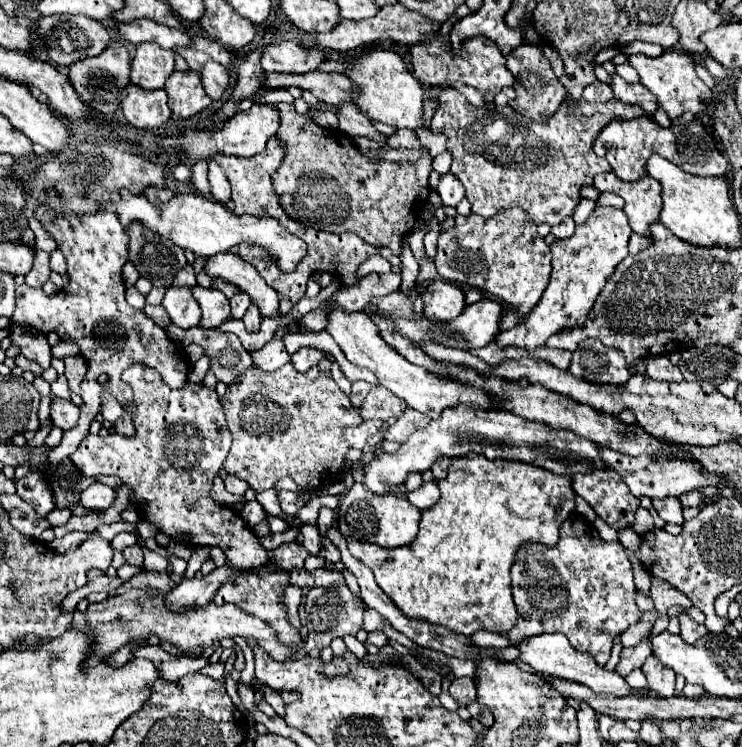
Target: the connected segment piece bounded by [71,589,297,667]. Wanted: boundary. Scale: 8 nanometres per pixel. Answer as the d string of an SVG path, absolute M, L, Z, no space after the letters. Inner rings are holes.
M129 589L115 597L107 597L105 601L91 603L85 613L75 609L71 627L77 631L91 631L91 635L95 635L95 655L91 659L87 659L87 667L93 667L95 659L103 659L103 655L115 653L123 645L127 645L129 639L135 639L135 637L147 639L149 633L155 633L161 639L171 641L177 649L187 651L187 653L195 651L197 647L207 649L215 641L221 641L225 637L255 637L259 641L259 645L275 661L285 661L293 653L297 653L295 647L287 647L287 645L279 643L279 637L275 635L275 629L269 623L261 621L259 617L247 615L237 605L207 603L205 607L189 609L183 613L171 613L169 609L165 609L165 597L157 597L157 595L141 591L141 589Z

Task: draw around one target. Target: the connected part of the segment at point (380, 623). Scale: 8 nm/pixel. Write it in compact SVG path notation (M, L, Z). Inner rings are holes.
M369 609L369 611L365 613L365 631L367 631L367 633L383 631L383 627L391 627L391 623L389 623L383 615L379 615L377 611Z

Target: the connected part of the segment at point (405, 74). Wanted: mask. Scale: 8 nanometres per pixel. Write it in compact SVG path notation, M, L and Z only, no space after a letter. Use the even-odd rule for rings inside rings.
M369 51L361 55L357 61L349 63L349 71L345 73L349 79L355 81L359 87L357 91L357 105L361 111L381 123L389 123L395 127L409 127L413 131L425 129L425 117L423 117L423 85L415 79L403 57L395 51Z

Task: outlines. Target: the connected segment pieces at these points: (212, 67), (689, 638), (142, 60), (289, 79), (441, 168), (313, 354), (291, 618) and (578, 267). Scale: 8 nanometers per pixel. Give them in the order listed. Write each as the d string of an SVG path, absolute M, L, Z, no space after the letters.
M215 61L211 63L205 63L203 71L201 71L201 77L203 77L203 87L205 87L205 93L213 99L213 101L219 101L227 89L227 83L229 83L229 75L227 75L227 69Z
M679 615L679 623L681 623L681 639L687 641L689 645L695 645L695 643L701 639L701 635L709 633L705 625L695 623L695 621L693 621L691 617L687 617L687 615Z
M143 43L137 47L131 63L131 83L143 89L161 89L173 71L173 51L167 51L155 43Z
M311 71L305 75L283 75L283 73L267 73L267 89L281 87L299 87L311 91L319 101L327 105L341 105L353 101L353 83L345 79L341 73L325 73Z
M445 151L433 159L432 169L440 175L444 175L450 170L451 164L452 156L448 151Z
M305 347L305 349L299 349L297 353L293 353L293 355L291 355L291 363L293 363L293 367L295 367L297 371L305 373L307 369L315 367L323 357L325 357L325 355L323 355L323 351Z
M287 585L287 593L285 593L285 597L283 597L283 603L285 603L285 607L287 607L287 617L289 623L295 629L301 629L301 622L299 615L297 615L297 609L299 609L299 603L301 603L301 595L303 595L303 591L301 591L301 587L297 587L297 585Z
M597 205L593 213L587 217L587 221L583 225L577 225L571 237L557 239L551 245L553 271L551 271L549 285L543 293L543 299L539 299L535 311L531 311L531 315L527 315L523 323L517 323L513 329L503 331L497 337L497 345L501 349L515 345L531 351L535 347L545 345L545 341L551 335L563 329L585 327L587 315L591 313L597 295L605 287L607 277L611 277L615 267L629 255L627 253L629 235L631 235L631 227L627 223L627 215L621 209Z

